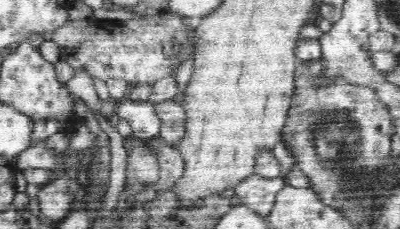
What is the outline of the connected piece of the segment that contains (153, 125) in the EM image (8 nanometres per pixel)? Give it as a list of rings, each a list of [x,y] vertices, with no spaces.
[[[128,98],[119,100],[115,115],[118,118],[125,118],[132,126],[133,136],[144,142],[159,134],[162,120],[157,116],[155,103],[151,101],[133,102]]]

